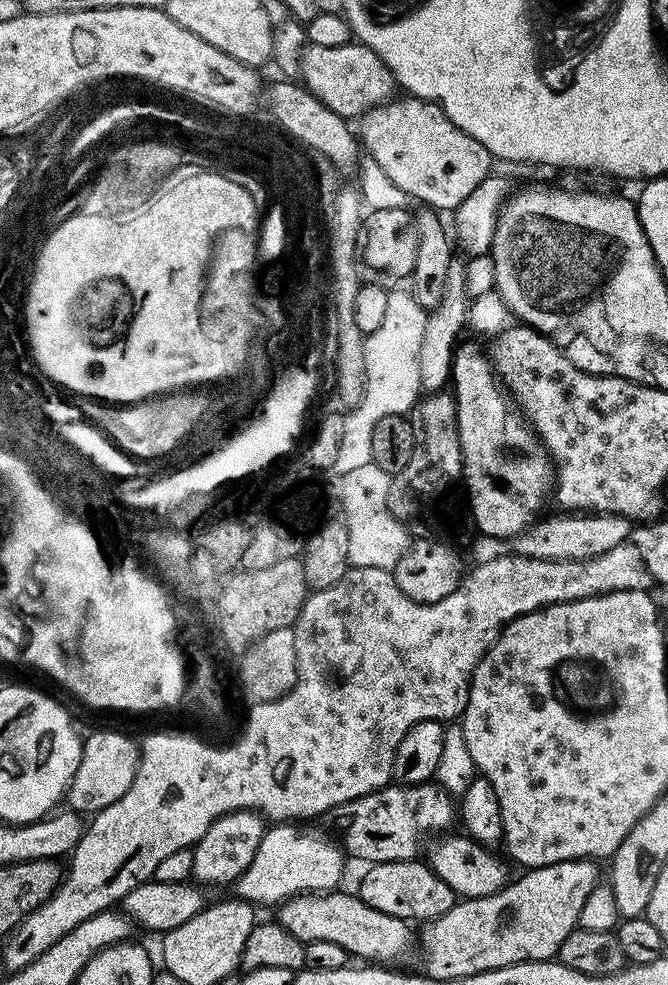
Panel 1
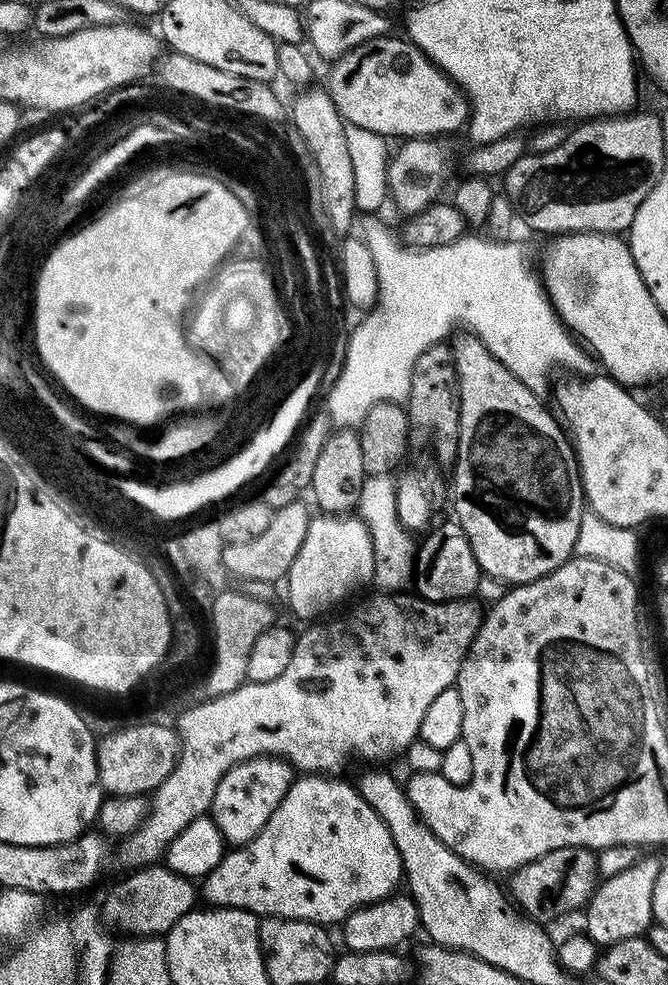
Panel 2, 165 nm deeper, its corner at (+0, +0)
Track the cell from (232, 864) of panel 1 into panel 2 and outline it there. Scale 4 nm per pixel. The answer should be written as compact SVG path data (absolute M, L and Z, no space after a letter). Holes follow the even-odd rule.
M256 756L226 770L222 782L218 782L218 790L214 790L210 809L212 821L224 836L225 845L239 846L251 842L266 822L270 822L270 814L278 810L293 779L292 765L278 756Z

